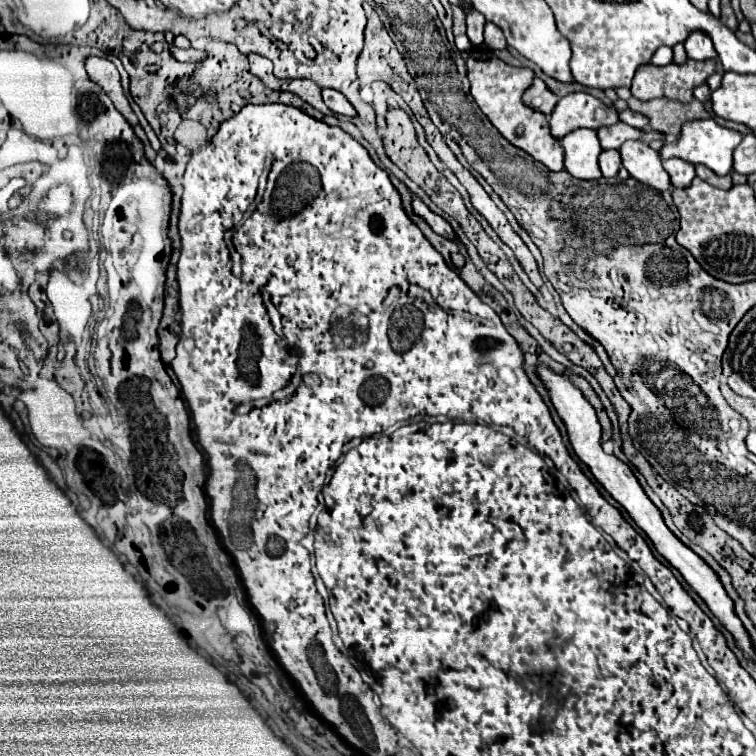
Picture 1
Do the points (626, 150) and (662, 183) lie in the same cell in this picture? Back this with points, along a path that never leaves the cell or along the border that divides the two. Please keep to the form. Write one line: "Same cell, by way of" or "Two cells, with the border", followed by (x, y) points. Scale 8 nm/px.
Same cell, by way of (641, 169)

